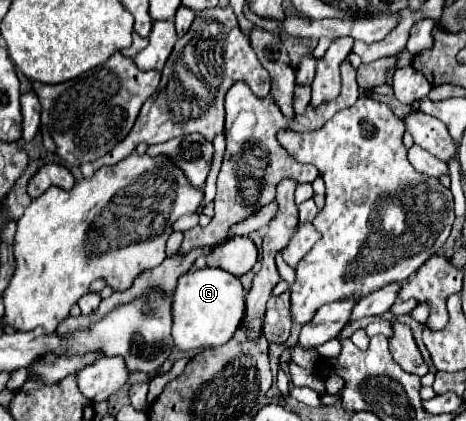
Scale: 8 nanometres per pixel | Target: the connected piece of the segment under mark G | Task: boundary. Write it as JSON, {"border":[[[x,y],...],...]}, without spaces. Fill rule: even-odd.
{"border":[[[214,267],[188,271],[178,279],[178,287],[172,295],[174,349],[194,351],[212,345],[224,345],[242,323],[242,317],[244,317],[244,289],[232,273]]]}

